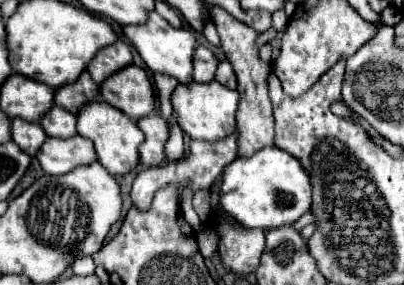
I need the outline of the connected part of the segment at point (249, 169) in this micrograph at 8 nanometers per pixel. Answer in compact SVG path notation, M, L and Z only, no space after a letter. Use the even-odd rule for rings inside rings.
M266 147L252 157L234 159L222 173L220 207L248 229L278 229L292 225L312 207L312 183L300 161L278 149Z

